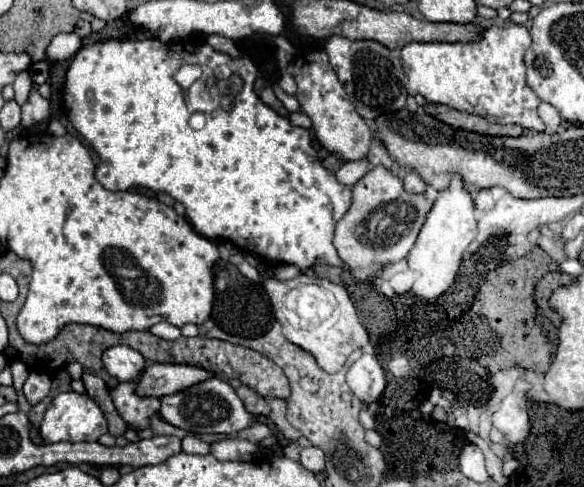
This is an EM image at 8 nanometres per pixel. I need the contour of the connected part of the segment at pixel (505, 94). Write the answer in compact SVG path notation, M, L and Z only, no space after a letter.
M524 25L490 27L478 43L408 43L402 63L408 77L406 91L422 95L428 103L440 103L458 111L482 115L492 123L516 123L528 131L544 131L538 117L540 99L526 81L524 53L532 39Z

